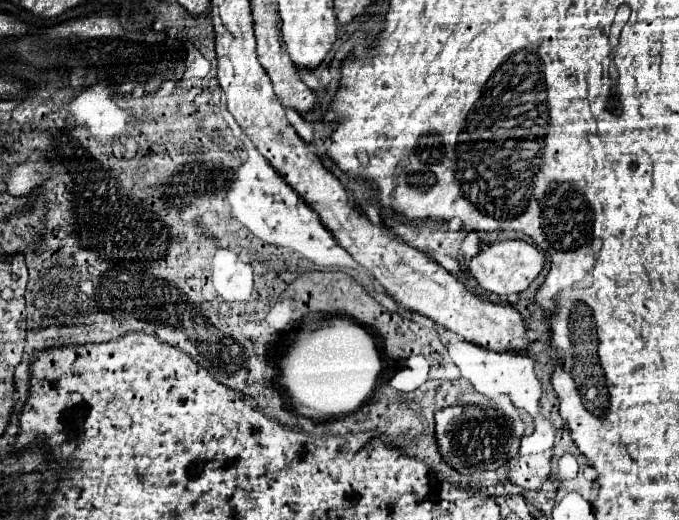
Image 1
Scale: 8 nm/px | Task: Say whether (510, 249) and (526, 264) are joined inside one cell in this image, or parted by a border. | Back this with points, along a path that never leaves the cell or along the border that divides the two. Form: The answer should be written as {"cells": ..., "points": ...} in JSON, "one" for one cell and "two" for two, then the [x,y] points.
{"cells":"one","points":[[519,260]]}

